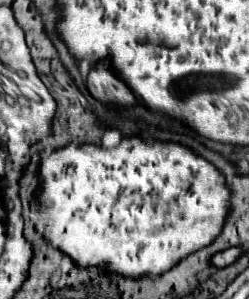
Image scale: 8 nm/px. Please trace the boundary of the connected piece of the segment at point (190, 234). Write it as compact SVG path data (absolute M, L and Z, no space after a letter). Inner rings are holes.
M124 138L116 148L104 150L102 146L78 146L78 142L70 144L64 150L58 152L46 152L42 156L42 192L38 196L38 200L32 204L32 220L36 224L36 228L40 232L44 232L44 236L48 236L50 242L54 242L62 252L70 254L76 262L80 264L96 264L108 272L120 272L126 276L142 276L142 274L162 274L166 270L170 270L178 260L182 260L184 256L188 256L190 252L196 252L200 246L208 246L208 242L212 242L222 228L222 222L226 218L226 208L230 208L230 192L224 186L224 178L222 174L204 158L198 158L196 154L192 154L188 148L178 146L178 144L152 144L150 140L140 140L140 138Z

